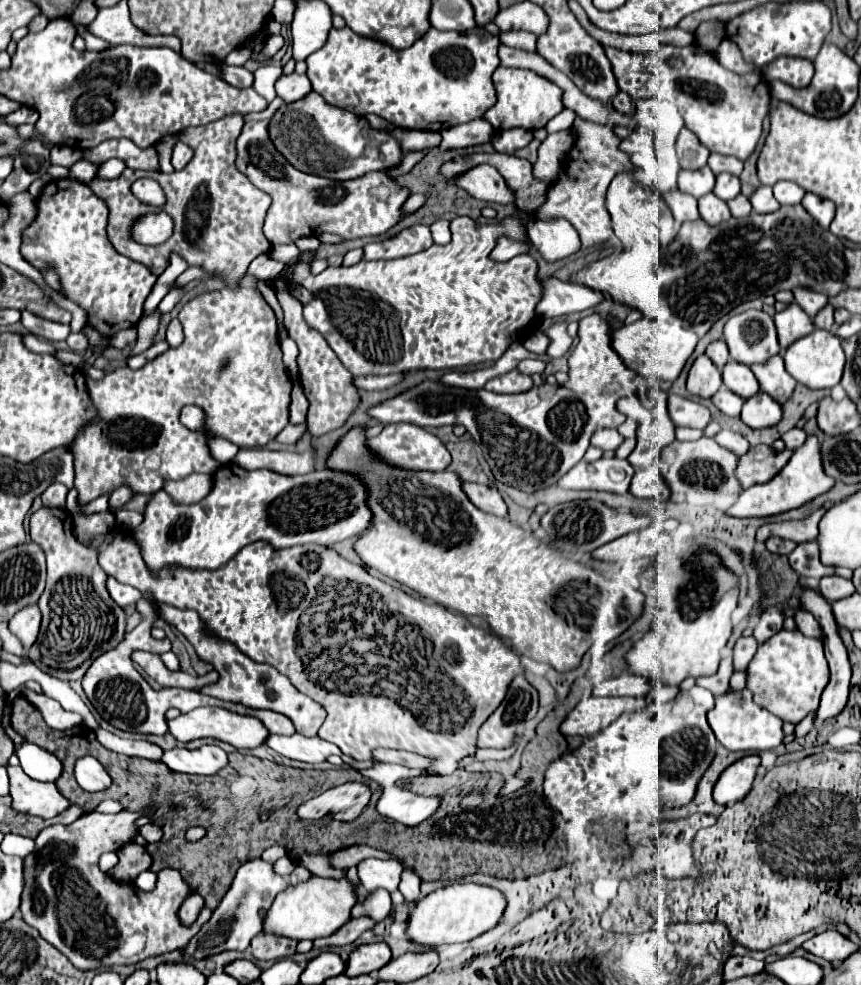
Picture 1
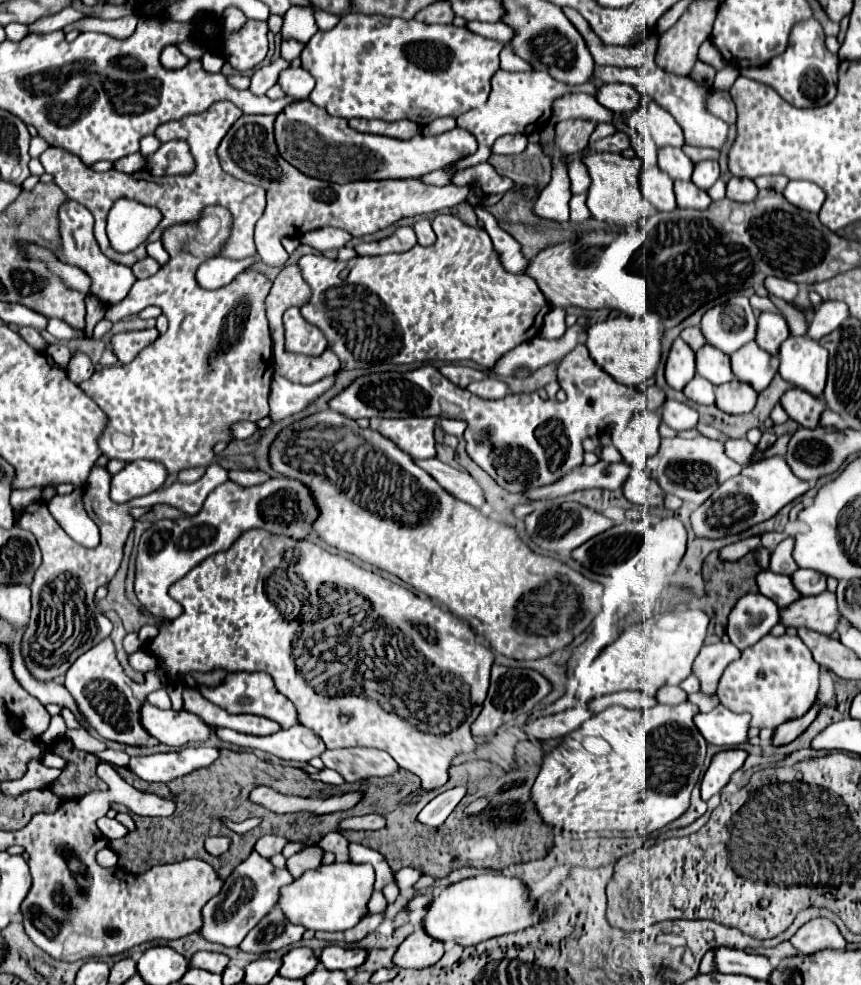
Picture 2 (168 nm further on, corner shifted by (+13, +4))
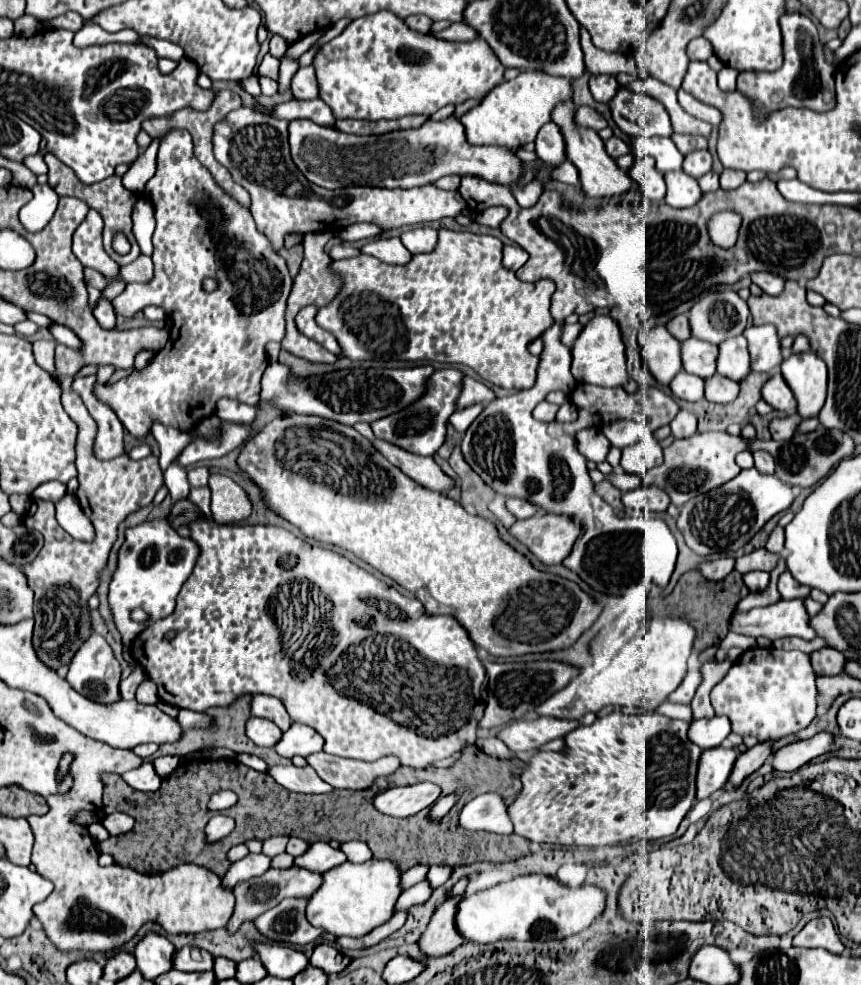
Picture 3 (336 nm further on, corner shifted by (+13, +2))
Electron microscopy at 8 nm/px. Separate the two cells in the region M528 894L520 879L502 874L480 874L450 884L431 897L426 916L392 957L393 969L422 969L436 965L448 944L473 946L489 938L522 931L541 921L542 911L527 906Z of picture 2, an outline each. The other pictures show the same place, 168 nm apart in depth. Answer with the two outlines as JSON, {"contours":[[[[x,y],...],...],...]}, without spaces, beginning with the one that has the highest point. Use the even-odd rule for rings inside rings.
{"contours":[[[[480,874],[480,876],[450,884],[431,897],[426,916],[422,918],[420,925],[423,926],[425,934],[436,939],[436,941],[447,945],[473,946],[489,938],[509,934],[509,932],[522,931],[522,929],[539,923],[542,918],[542,911],[534,906],[527,906],[527,901],[527,890],[520,879],[502,876],[502,874]]],[[[415,925],[412,934],[398,946],[392,957],[393,969],[422,969],[436,965],[446,949],[447,944],[436,941],[425,934],[422,925]]]]}

